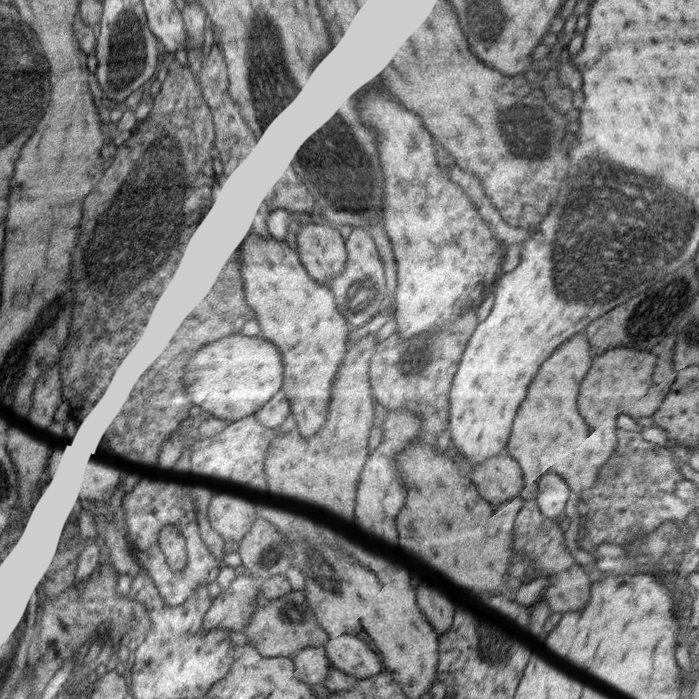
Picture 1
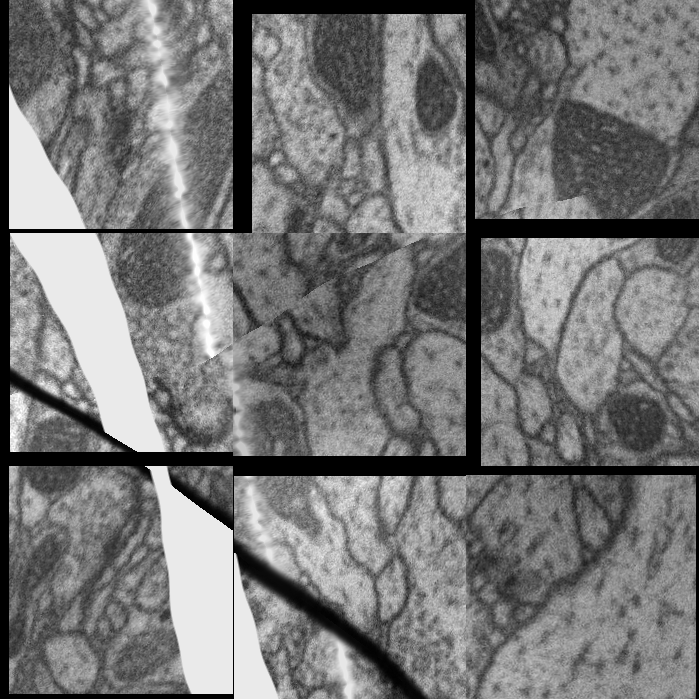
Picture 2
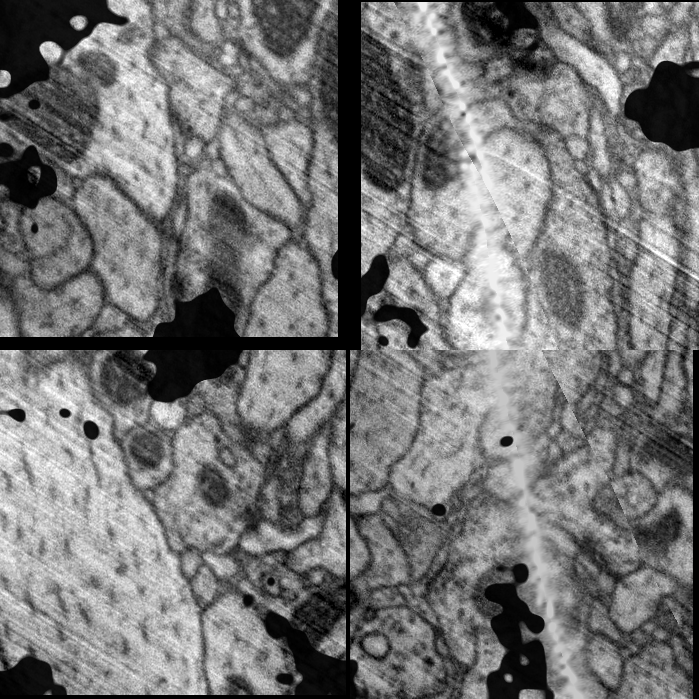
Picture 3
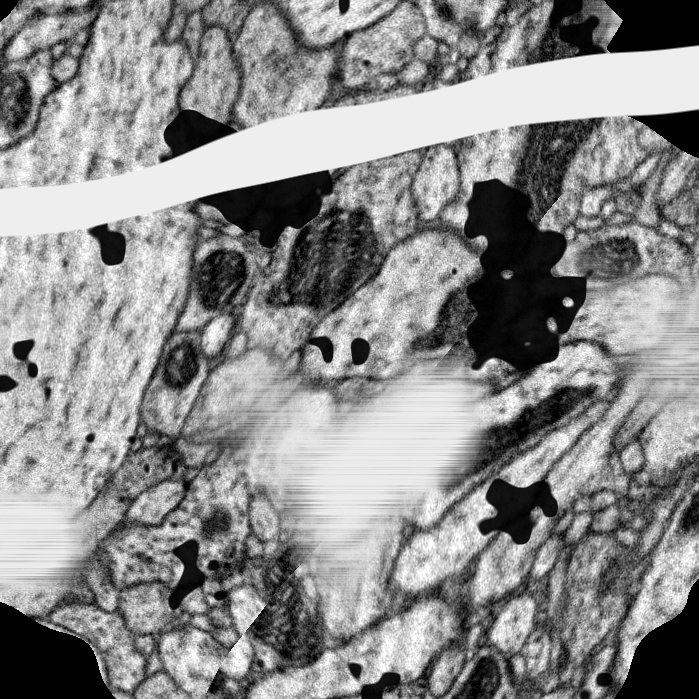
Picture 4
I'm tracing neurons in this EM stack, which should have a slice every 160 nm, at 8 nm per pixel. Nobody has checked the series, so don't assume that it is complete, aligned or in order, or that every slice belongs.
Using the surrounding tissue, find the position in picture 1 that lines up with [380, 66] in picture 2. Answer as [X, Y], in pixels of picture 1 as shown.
[289, 58]

